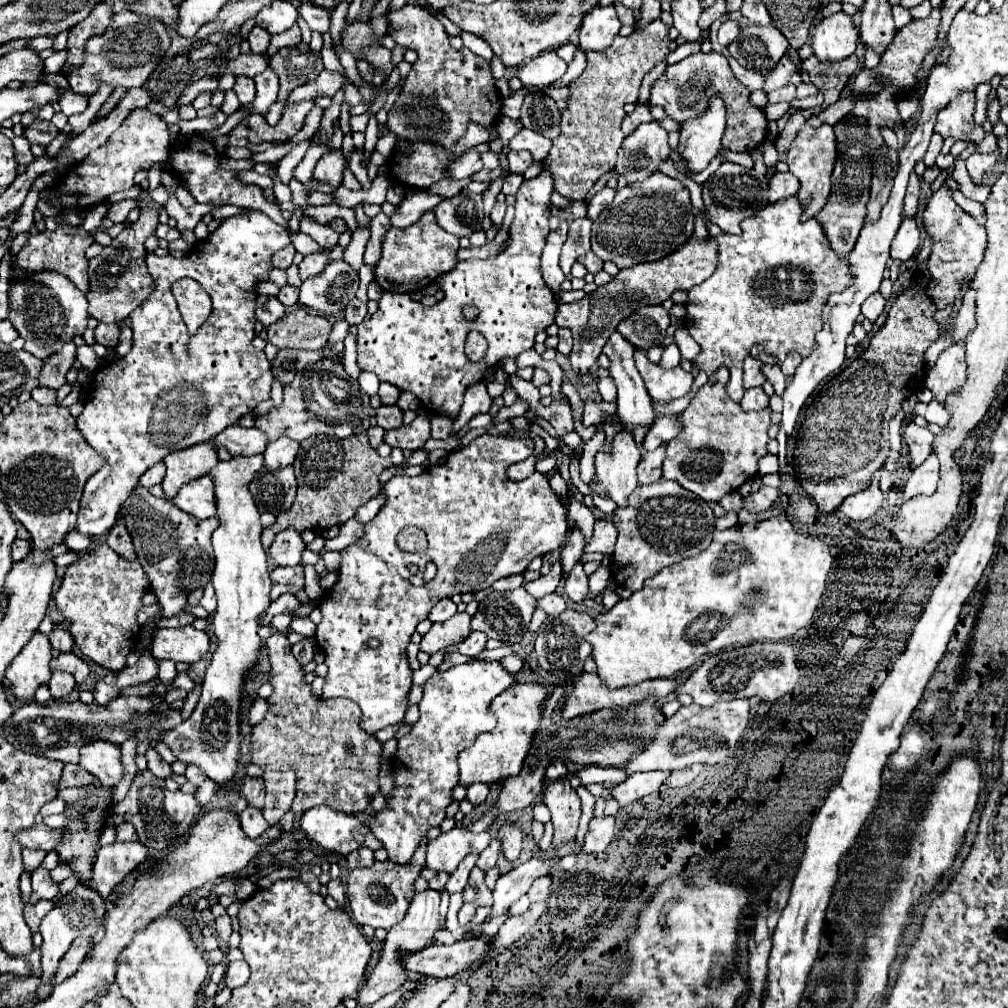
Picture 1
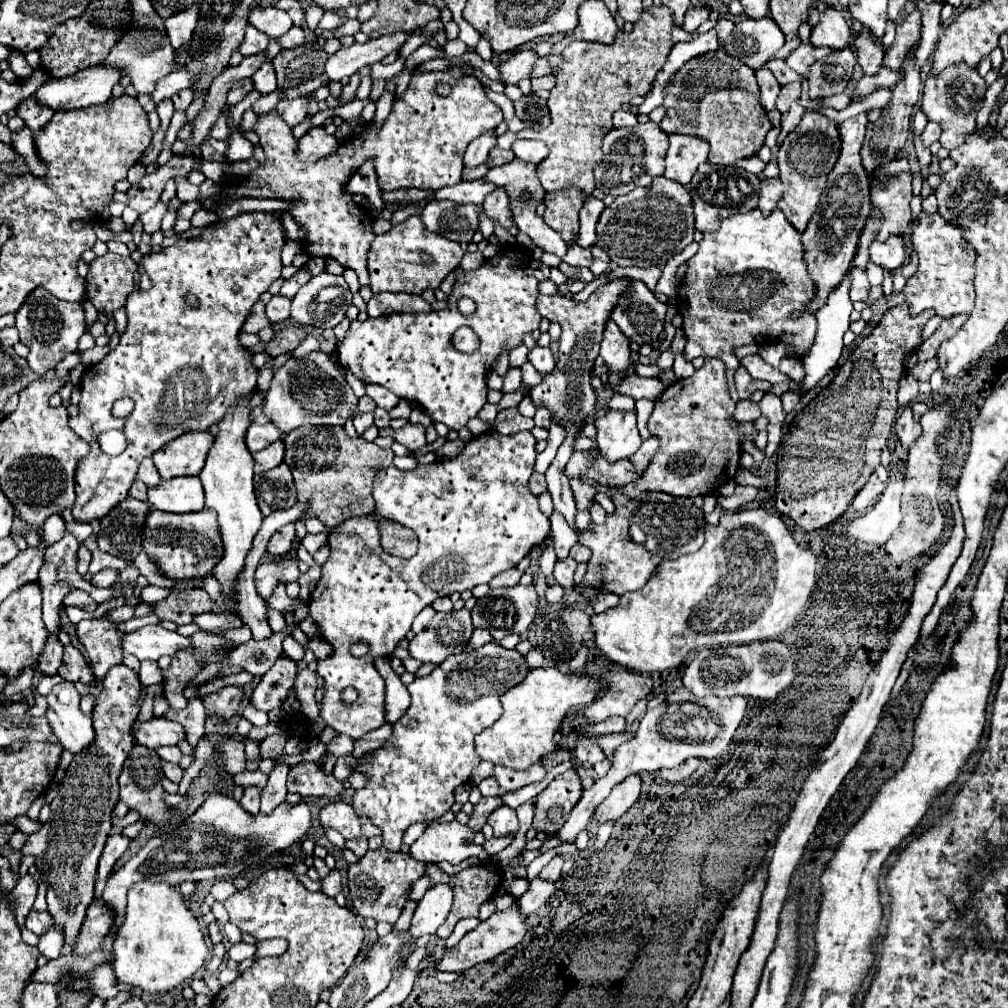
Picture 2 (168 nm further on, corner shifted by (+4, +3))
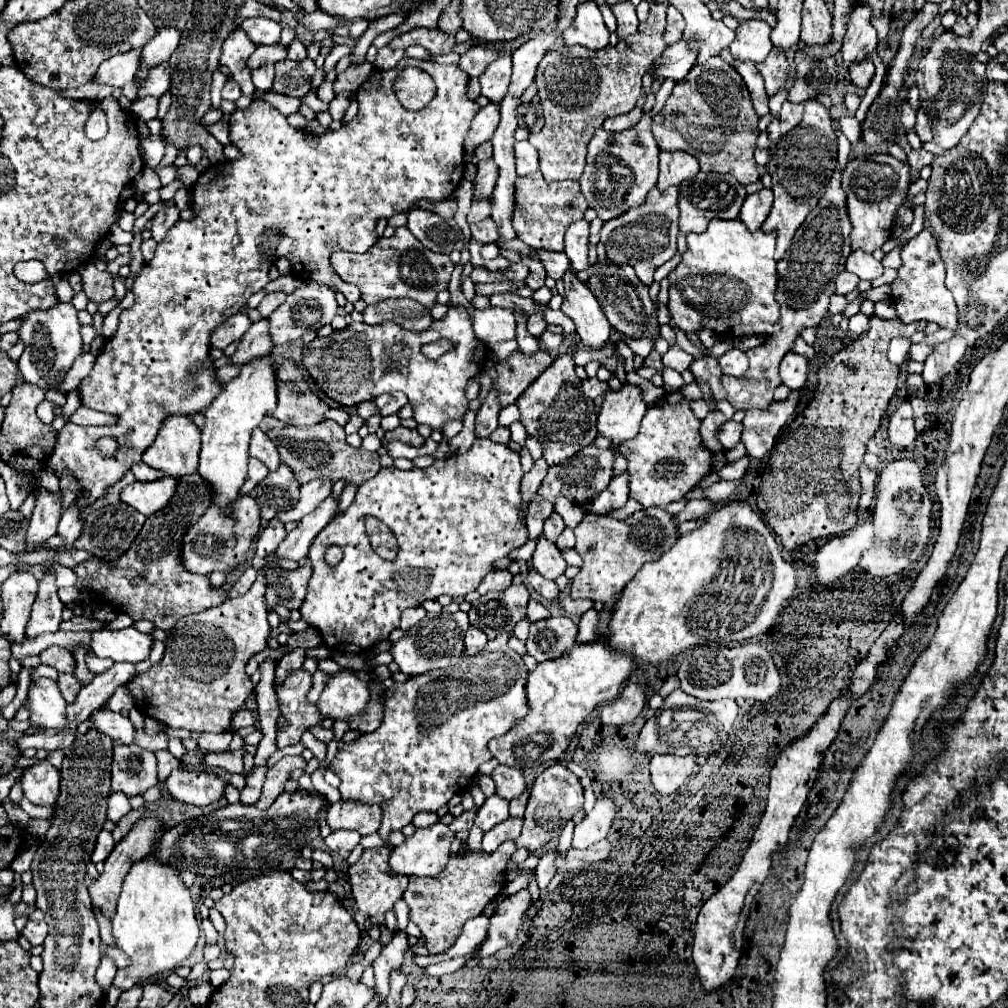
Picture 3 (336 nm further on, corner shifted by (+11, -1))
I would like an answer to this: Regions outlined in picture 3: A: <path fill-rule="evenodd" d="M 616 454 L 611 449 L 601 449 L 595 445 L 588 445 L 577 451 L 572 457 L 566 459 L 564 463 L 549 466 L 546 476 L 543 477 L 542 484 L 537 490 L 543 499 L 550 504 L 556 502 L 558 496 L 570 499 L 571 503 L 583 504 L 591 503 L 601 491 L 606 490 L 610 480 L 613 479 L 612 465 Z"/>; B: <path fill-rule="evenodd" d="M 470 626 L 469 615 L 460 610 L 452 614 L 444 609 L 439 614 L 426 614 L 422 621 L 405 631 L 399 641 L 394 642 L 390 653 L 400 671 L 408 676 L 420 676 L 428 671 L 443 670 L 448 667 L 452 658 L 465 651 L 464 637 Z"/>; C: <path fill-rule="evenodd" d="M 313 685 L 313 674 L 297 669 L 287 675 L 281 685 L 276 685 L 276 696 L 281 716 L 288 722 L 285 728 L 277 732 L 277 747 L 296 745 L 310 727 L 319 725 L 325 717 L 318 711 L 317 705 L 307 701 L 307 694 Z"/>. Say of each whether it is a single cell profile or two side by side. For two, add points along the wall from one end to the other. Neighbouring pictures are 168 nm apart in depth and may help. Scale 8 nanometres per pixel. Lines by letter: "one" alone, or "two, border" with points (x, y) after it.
A: one
B: one
C: one

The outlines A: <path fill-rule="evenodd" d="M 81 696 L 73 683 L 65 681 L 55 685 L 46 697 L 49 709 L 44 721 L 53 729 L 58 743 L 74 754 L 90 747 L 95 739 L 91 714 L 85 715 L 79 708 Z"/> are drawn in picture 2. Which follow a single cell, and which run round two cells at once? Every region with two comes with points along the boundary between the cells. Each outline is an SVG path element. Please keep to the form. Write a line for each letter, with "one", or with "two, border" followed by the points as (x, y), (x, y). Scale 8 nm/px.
A: one

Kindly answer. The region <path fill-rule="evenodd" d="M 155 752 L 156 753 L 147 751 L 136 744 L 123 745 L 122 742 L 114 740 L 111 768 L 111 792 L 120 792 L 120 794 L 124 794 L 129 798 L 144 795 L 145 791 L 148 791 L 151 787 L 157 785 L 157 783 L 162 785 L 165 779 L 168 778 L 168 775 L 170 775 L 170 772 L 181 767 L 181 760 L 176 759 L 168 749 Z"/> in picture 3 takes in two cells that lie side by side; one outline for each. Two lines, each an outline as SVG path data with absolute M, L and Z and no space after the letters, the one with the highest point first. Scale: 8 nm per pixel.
M114 740L111 792L120 792L126 797L144 795L159 783L155 753L136 744L123 745Z
M168 749L155 752L157 759L157 777L159 783L162 785L165 779L168 778L168 775L170 775L170 772L181 767L181 760L176 759Z

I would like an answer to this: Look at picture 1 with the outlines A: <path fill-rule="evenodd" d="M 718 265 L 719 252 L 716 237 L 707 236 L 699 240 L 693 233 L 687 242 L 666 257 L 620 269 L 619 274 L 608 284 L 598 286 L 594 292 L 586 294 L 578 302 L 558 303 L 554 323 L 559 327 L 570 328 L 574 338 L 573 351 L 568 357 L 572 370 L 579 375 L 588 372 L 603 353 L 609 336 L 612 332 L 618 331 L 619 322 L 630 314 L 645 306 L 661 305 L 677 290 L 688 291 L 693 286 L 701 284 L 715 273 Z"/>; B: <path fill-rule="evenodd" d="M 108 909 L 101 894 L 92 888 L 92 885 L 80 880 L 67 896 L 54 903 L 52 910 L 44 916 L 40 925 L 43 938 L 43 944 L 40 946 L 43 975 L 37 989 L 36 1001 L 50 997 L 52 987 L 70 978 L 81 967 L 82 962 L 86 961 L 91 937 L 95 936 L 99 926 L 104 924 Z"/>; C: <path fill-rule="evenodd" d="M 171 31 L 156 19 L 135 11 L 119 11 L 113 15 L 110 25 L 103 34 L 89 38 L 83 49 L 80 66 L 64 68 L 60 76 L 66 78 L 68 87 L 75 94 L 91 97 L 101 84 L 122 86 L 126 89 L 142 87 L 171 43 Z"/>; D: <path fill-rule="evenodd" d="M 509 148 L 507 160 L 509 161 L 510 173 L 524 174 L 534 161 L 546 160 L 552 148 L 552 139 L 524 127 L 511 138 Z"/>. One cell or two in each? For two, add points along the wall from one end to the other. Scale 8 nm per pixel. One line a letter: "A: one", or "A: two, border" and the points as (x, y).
A: one
B: two, border (90, 939), (87, 936), (78, 936), (70, 944), (49, 980), (51, 987)
C: one
D: two, border (510, 151), (526, 149), (534, 160)

